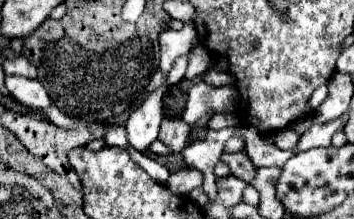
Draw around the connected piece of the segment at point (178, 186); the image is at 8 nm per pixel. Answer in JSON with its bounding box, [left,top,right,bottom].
[167,168,203,196]

